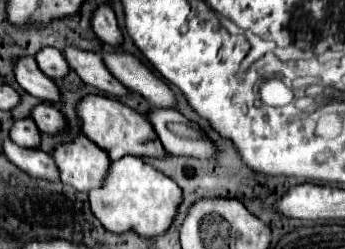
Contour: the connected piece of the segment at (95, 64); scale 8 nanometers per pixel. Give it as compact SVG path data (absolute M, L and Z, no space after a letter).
M67 47L67 51L63 51L69 67L81 77L83 83L89 83L105 93L111 93L111 95L125 95L129 93L127 87L123 87L105 67L103 59L97 55L97 53L91 53L91 51L83 51L83 49L77 49L77 47Z

